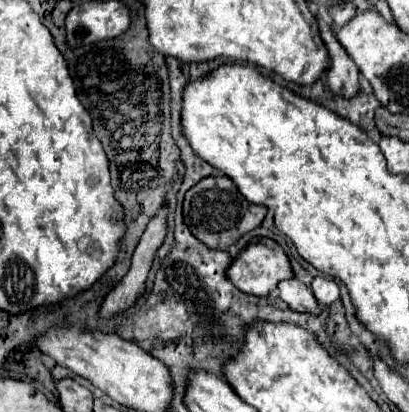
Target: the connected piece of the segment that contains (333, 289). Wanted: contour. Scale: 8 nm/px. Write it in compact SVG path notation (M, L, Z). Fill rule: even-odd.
M315 277L313 279L313 293L317 297L317 301L321 303L321 307L333 303L337 297L339 297L339 287L335 281L331 279L325 279L325 277Z

